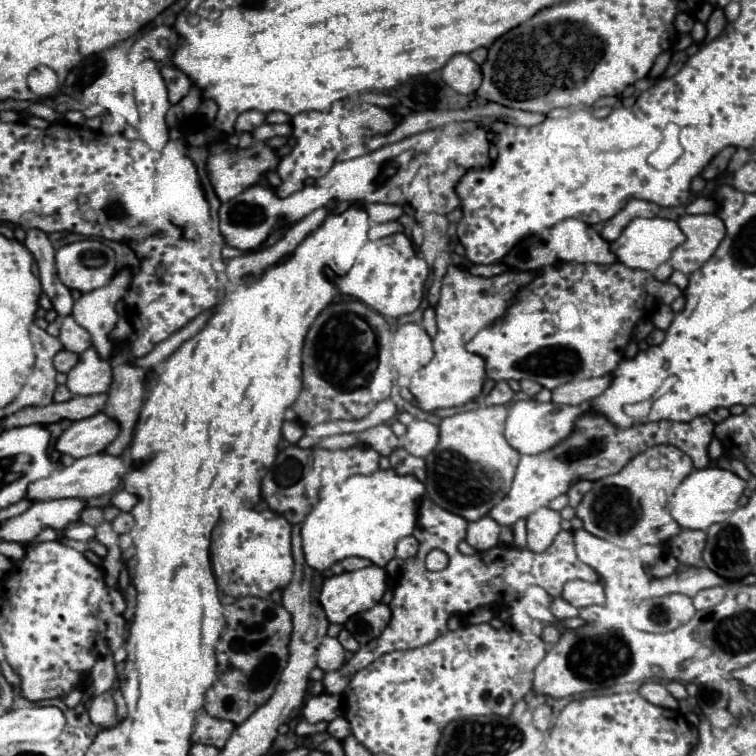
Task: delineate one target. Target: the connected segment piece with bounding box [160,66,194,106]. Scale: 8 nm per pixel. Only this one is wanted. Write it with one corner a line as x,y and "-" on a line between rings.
162,66
160,72
162,72
164,82
168,86
168,100
174,106
188,94
188,90
192,88
194,82
190,76
186,76
182,70
178,70
174,66

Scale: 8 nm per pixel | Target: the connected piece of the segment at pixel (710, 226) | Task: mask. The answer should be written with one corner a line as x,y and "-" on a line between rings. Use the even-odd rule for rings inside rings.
700,214
700,216
682,216
678,220
682,232
686,234
686,242
672,252
668,264
684,274
692,274
706,260
712,258
718,244
726,236
726,226
716,214

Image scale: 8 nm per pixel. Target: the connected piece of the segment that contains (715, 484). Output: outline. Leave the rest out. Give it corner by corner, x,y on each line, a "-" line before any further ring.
716,466
694,470
672,496
672,518
682,528
708,530
712,524
726,520
738,508
738,500
744,494
744,490
746,490
746,480
742,480
730,470
722,470

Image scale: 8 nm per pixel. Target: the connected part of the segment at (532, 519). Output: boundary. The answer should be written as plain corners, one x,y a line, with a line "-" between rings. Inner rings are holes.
540,508
526,518
528,522
528,548
534,552
544,552
554,536
560,532
560,512
550,508

